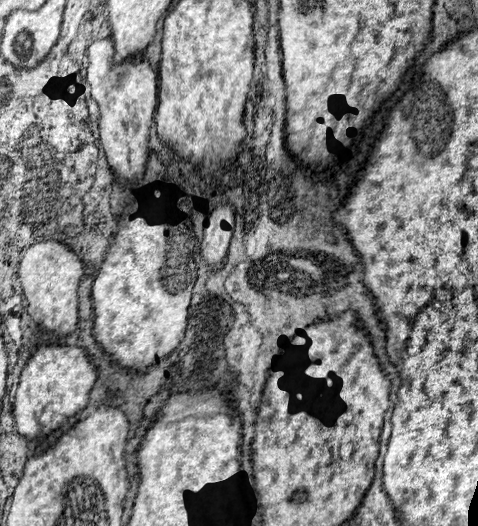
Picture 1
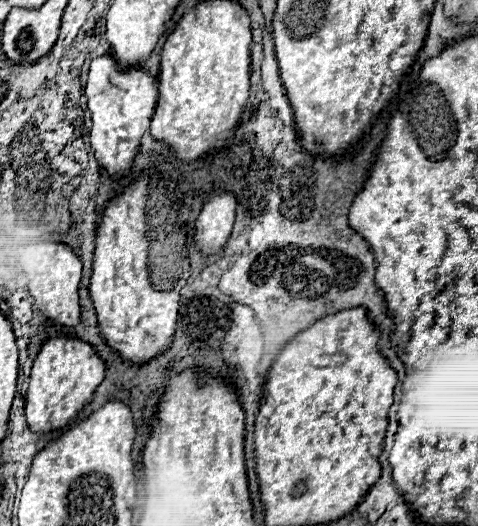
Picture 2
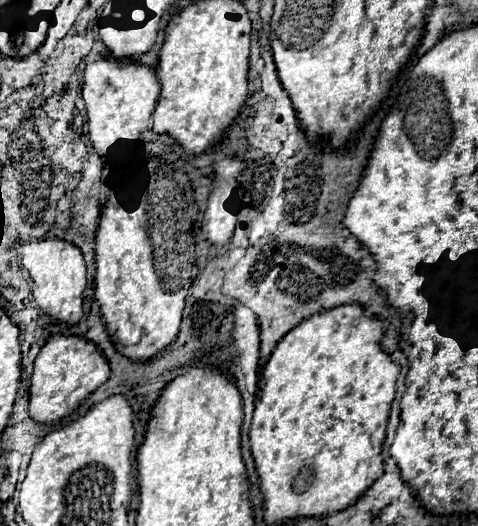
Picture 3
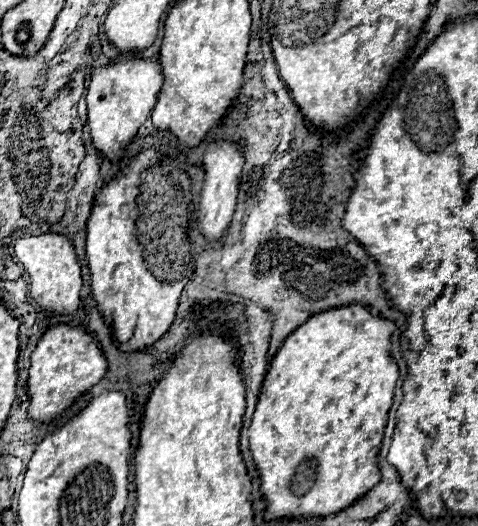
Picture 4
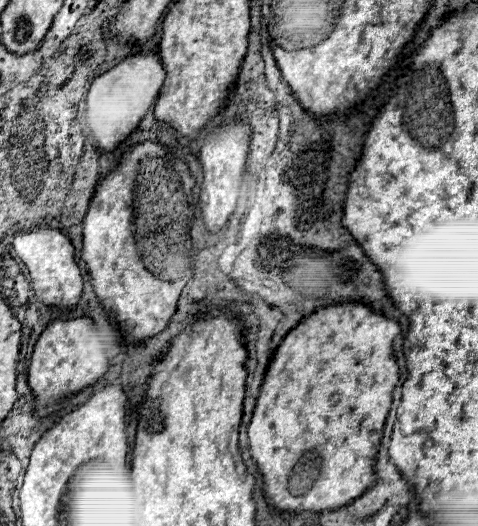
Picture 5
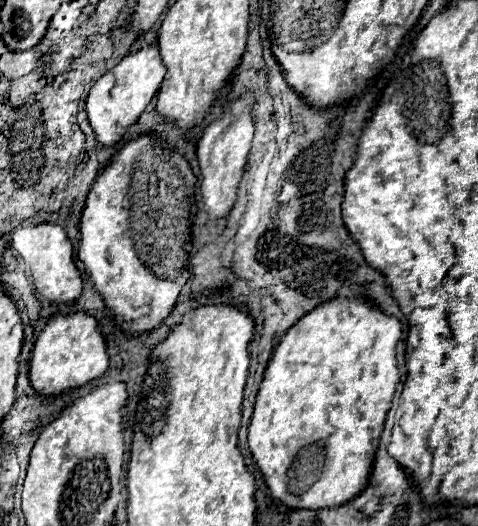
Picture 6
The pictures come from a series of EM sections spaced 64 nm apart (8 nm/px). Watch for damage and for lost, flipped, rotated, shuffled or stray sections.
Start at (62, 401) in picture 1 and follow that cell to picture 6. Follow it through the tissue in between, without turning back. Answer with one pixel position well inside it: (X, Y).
(70, 351)

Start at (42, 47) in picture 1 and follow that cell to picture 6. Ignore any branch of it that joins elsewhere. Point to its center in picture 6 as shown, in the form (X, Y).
(30, 3)

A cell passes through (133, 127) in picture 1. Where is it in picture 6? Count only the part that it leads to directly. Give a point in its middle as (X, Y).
(115, 103)

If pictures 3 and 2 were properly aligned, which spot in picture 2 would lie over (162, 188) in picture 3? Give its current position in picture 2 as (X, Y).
(156, 189)

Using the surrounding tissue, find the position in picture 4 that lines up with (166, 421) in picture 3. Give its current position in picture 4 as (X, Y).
(165, 419)

